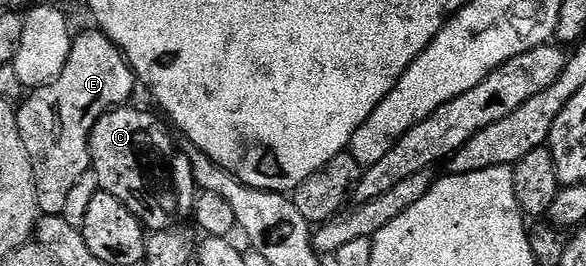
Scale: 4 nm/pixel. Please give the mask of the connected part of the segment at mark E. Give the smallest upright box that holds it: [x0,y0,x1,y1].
[17,29,136,216]

